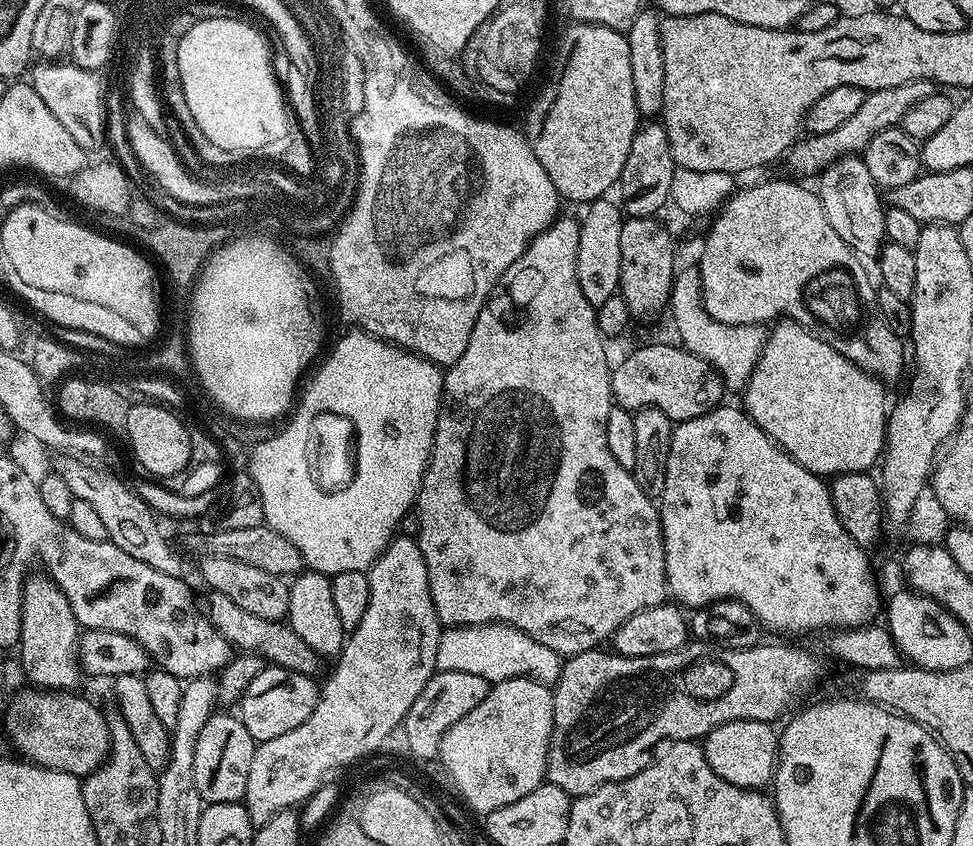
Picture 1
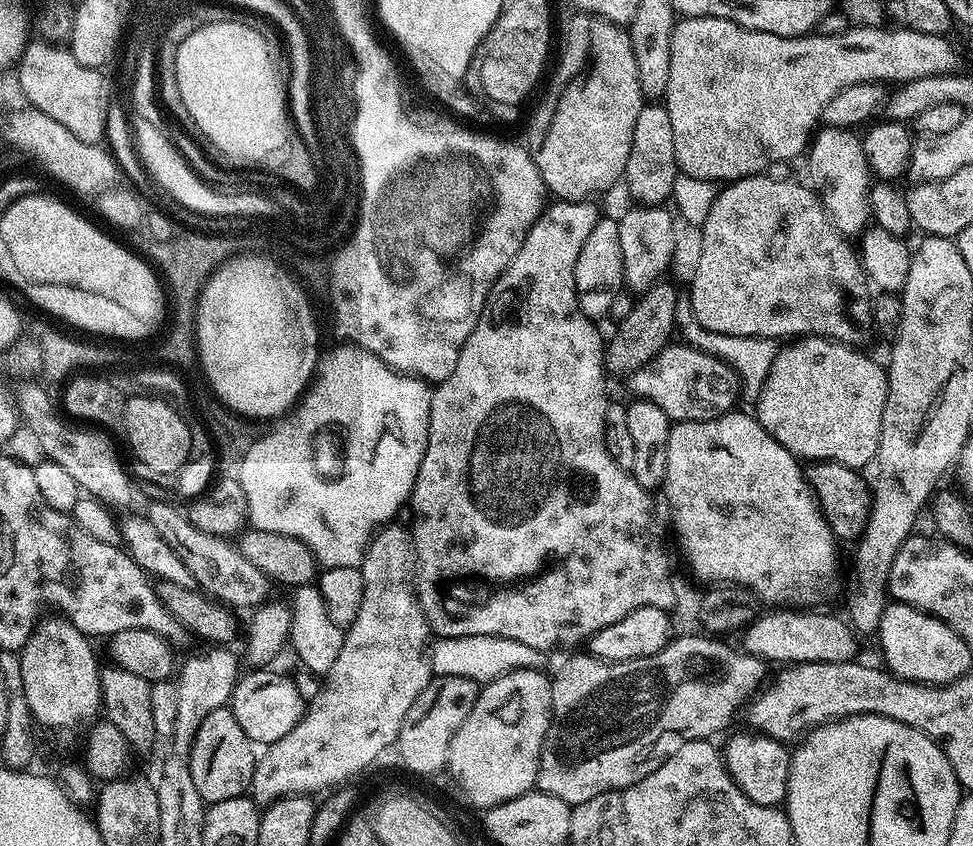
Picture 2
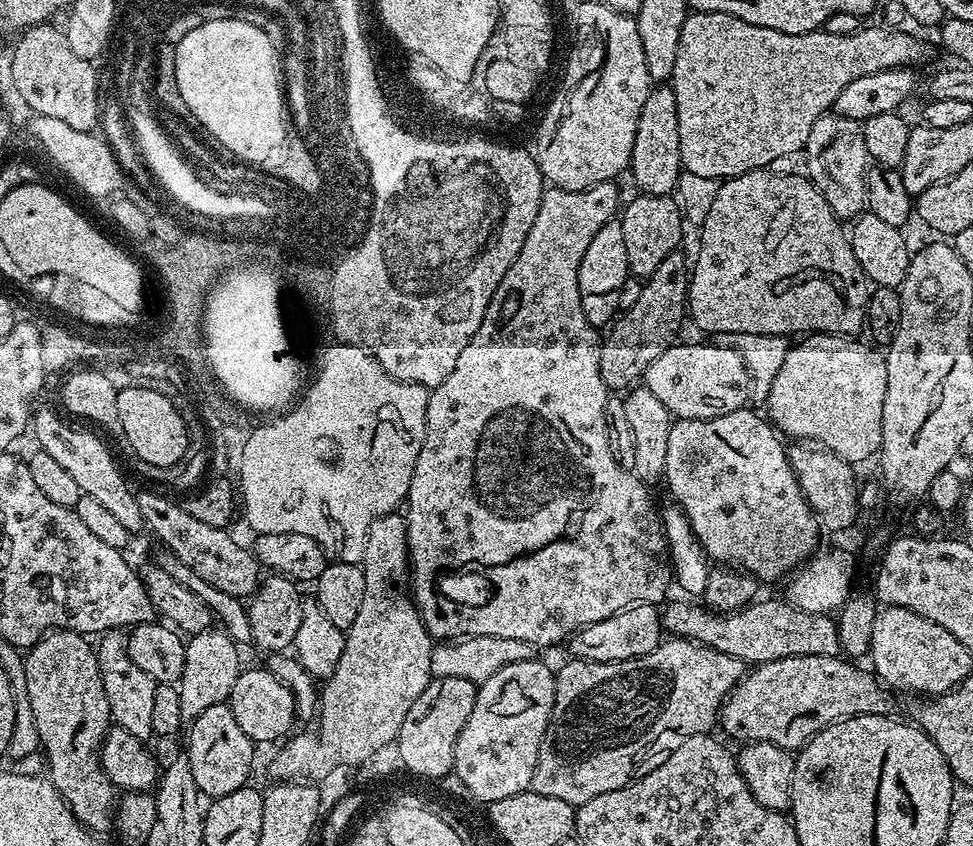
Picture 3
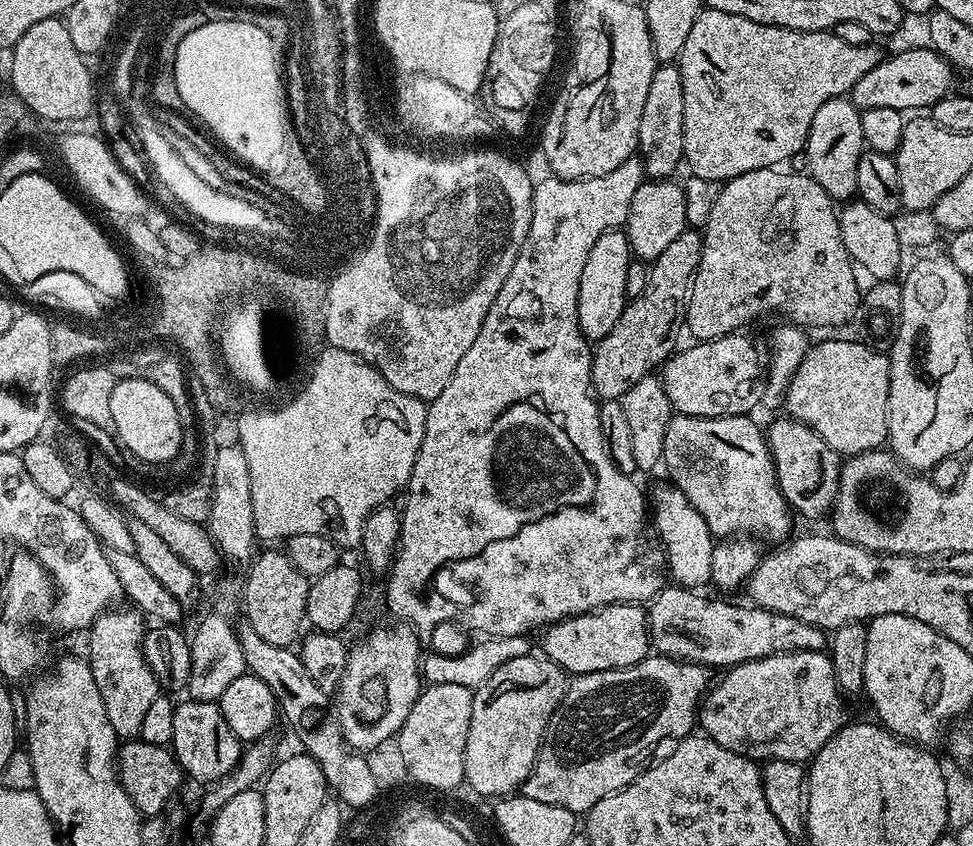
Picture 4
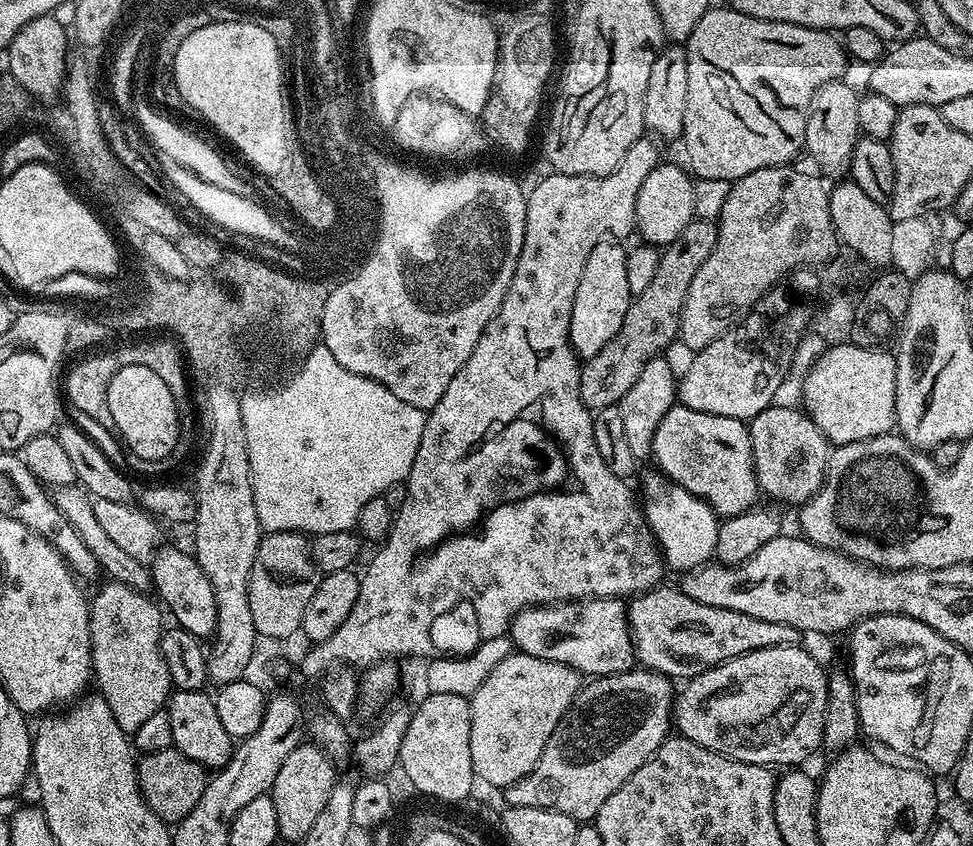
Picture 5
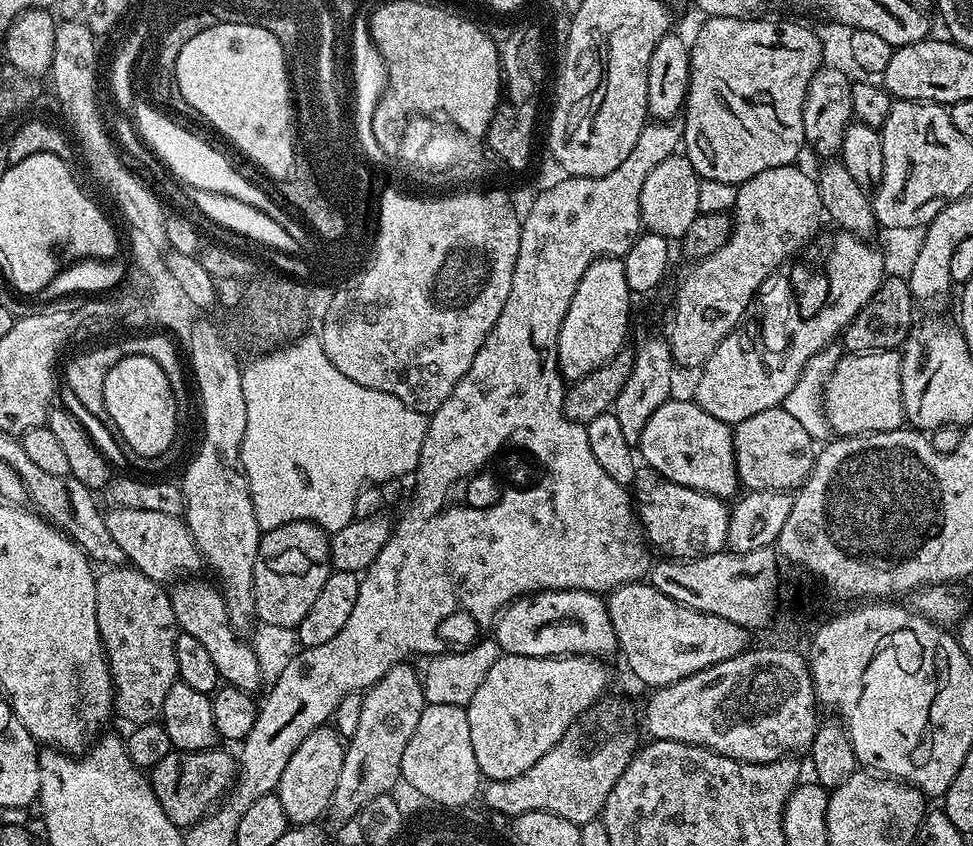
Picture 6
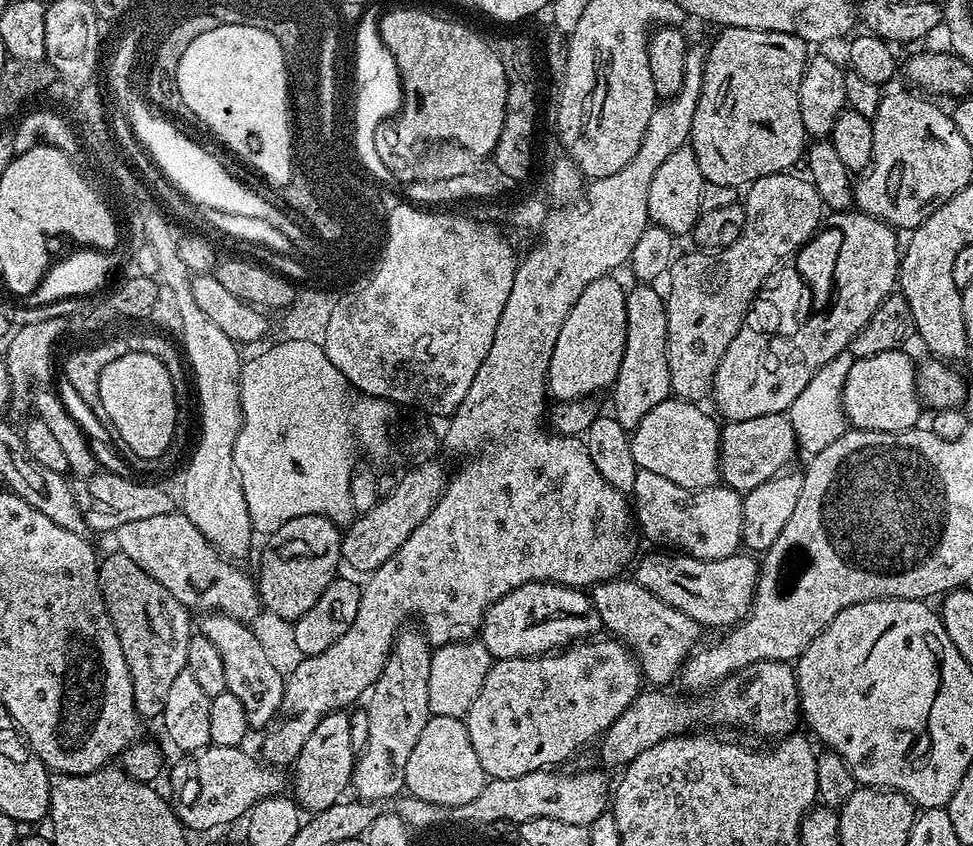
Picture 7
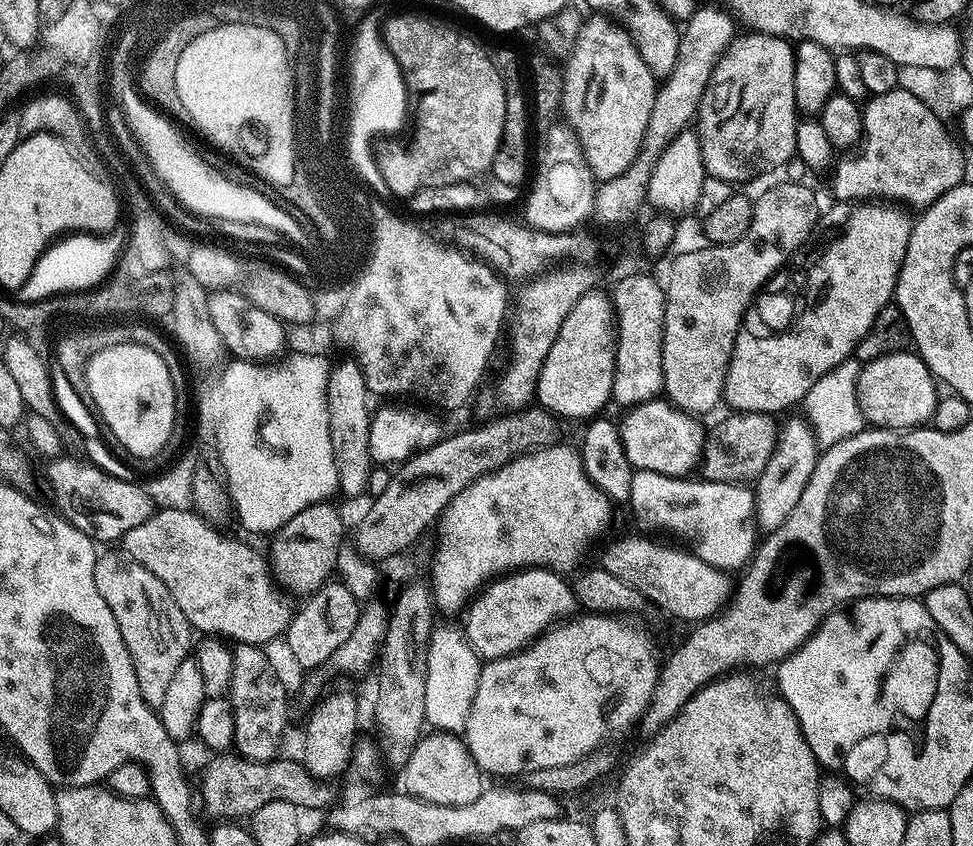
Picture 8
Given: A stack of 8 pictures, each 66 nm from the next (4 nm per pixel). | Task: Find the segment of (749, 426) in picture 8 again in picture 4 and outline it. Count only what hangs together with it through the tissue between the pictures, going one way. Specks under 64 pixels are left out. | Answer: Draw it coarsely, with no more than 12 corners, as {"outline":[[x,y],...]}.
{"outline":[[791,418],[767,425],[791,509],[831,513],[841,457]]}

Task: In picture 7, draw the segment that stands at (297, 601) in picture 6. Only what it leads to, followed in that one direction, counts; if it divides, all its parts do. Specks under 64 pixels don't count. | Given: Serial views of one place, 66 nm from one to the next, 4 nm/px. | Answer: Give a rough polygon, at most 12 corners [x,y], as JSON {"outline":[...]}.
{"outline":[[318,514],[267,537],[265,613],[294,622],[341,567],[341,529]]}

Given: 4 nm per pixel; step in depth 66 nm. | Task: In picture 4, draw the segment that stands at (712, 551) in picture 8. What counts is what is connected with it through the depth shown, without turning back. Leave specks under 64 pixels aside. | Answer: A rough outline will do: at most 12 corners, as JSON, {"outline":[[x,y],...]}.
{"outline":[[671,482],[650,488],[650,523],[671,579],[712,579],[712,531]]}

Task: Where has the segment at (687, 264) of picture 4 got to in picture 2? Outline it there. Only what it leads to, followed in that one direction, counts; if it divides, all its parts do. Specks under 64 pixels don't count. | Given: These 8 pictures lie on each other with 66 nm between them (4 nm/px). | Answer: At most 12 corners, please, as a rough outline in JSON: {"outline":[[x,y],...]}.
{"outline":[[653,284],[615,325],[611,371],[636,372],[673,339],[678,293]]}

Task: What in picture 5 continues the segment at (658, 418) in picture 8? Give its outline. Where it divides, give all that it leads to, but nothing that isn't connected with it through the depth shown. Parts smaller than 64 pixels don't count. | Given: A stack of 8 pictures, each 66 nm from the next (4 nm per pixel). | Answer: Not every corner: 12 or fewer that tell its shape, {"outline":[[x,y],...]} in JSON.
{"outline":[[677,403],[651,459],[717,517],[761,499],[748,424]]}

